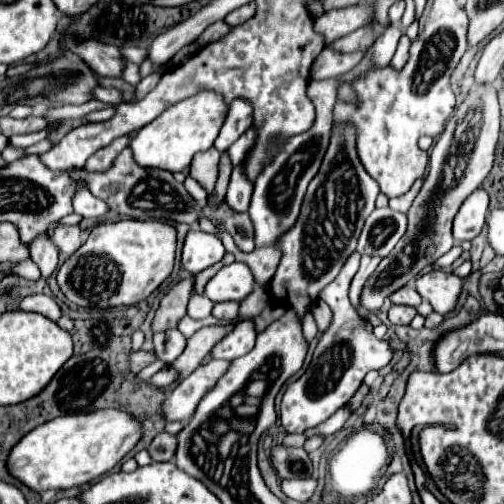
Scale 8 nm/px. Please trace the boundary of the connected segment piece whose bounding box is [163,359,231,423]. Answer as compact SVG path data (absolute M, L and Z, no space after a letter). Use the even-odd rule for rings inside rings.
M213 359L203 367L197 367L187 379L183 379L167 397L165 405L163 405L163 413L167 417L167 421L183 421L187 423L199 401L209 393L211 387L217 385L219 377L225 375L225 371L229 369L231 361L219 361Z

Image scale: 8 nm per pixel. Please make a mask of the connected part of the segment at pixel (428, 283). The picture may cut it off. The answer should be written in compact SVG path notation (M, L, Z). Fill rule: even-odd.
M433 269L433 271L425 273L425 275L421 275L415 281L415 287L417 287L419 295L423 299L427 299L437 313L447 315L457 305L463 281L457 275L453 275L453 273L445 273L441 269Z

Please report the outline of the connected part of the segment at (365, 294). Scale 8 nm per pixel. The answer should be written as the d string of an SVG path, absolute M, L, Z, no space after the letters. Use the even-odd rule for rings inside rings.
M473 85L453 117L447 121L445 131L433 145L429 155L429 173L421 195L413 201L409 209L409 227L395 249L379 263L377 271L365 283L361 291L361 307L367 311L377 311L383 301L393 295L393 291L413 281L423 267L429 267L437 257L445 255L453 247L451 221L461 207L463 199L473 193L489 175L493 167L493 153L499 137L499 101L497 87Z

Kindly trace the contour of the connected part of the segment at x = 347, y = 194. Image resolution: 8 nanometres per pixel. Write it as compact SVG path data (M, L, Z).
M335 125L321 169L309 183L299 219L295 227L277 241L283 251L283 259L269 283L273 301L289 303L289 307L299 315L317 301L321 289L337 277L345 259L355 251L361 227L375 209L377 195L377 181L367 175L357 159L353 127Z

